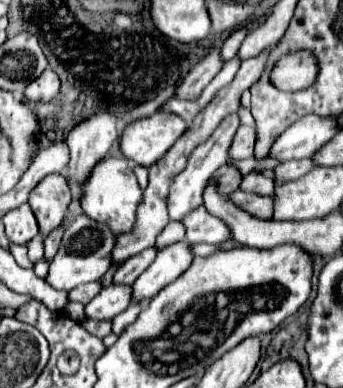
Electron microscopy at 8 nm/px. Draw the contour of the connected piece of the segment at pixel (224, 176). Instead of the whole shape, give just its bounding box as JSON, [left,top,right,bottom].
[213,165,243,195]

